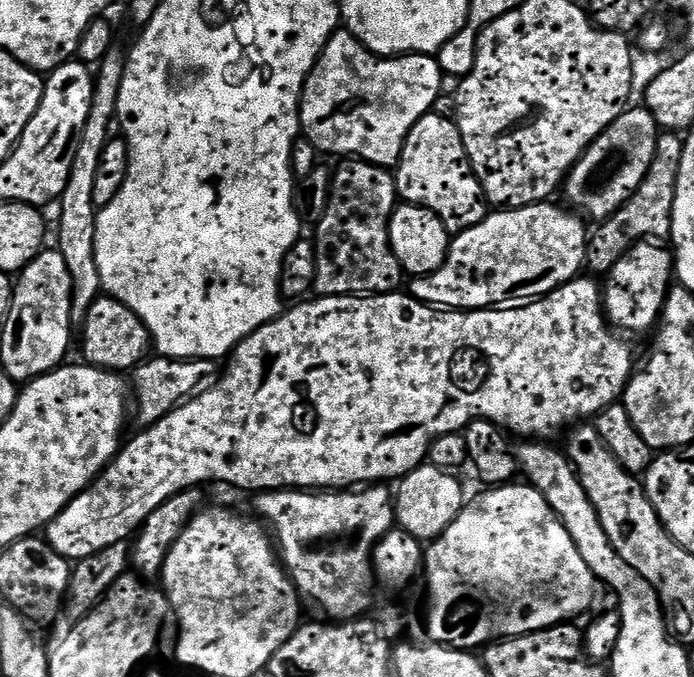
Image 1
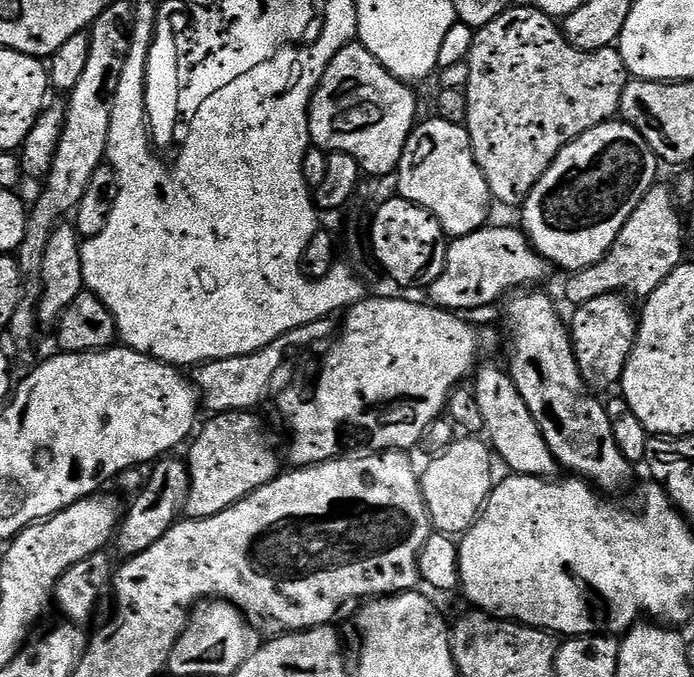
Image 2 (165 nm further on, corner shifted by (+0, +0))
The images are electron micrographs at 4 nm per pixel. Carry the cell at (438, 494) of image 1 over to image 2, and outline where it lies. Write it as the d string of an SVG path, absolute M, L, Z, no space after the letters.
M457 438L442 453L433 455L428 469L420 476L420 489L428 507L428 517L437 532L463 534L472 527L477 516L488 503L488 496L494 487L492 460L494 453L480 438Z

